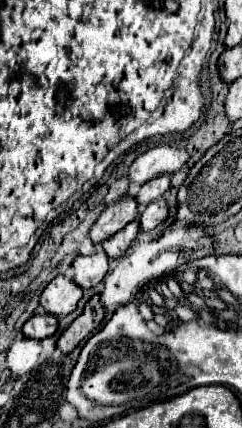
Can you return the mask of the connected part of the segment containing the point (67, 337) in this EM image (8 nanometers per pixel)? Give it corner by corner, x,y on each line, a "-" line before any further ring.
99,294
91,296
91,300
85,304
85,310
81,316
77,316
59,336
57,340
57,350
61,350
63,354
69,354
81,340
85,340
91,332
95,332
95,328
101,324
101,320
105,318
105,310
99,302

